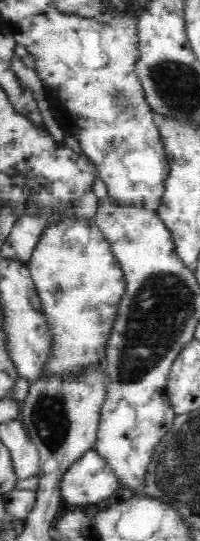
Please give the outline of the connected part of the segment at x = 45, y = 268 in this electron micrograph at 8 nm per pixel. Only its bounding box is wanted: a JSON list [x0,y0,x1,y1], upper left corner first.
[26,218,126,375]

